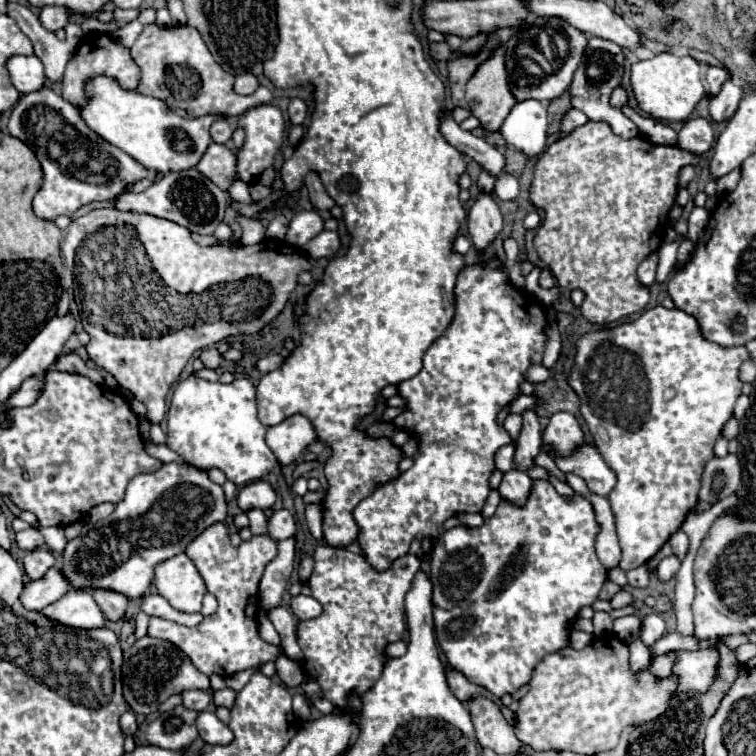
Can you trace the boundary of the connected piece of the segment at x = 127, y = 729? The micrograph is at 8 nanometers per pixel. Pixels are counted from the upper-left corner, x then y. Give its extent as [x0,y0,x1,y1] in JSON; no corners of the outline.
[121,710,137,736]

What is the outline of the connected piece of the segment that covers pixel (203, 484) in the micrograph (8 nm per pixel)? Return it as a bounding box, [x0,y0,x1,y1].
[63,464,227,598]

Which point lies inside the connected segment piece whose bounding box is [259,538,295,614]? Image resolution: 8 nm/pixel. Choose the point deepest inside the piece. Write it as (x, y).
(275, 577)

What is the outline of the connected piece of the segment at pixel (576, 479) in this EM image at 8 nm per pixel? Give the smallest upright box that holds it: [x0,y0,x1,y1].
[567,474,621,568]

